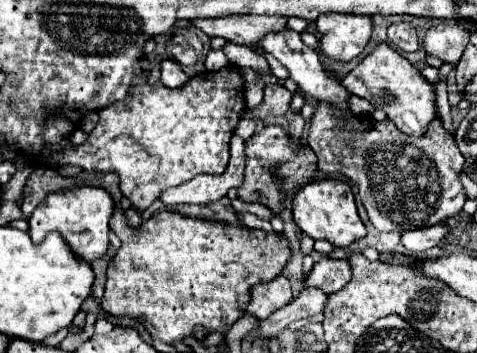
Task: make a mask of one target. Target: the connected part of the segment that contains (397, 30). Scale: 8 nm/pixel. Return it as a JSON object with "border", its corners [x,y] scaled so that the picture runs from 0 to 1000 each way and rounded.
{"border":[[[826,65],[813,76],[813,110],[818,122],[847,150],[876,144],[876,99],[872,82],[860,65]]]}

